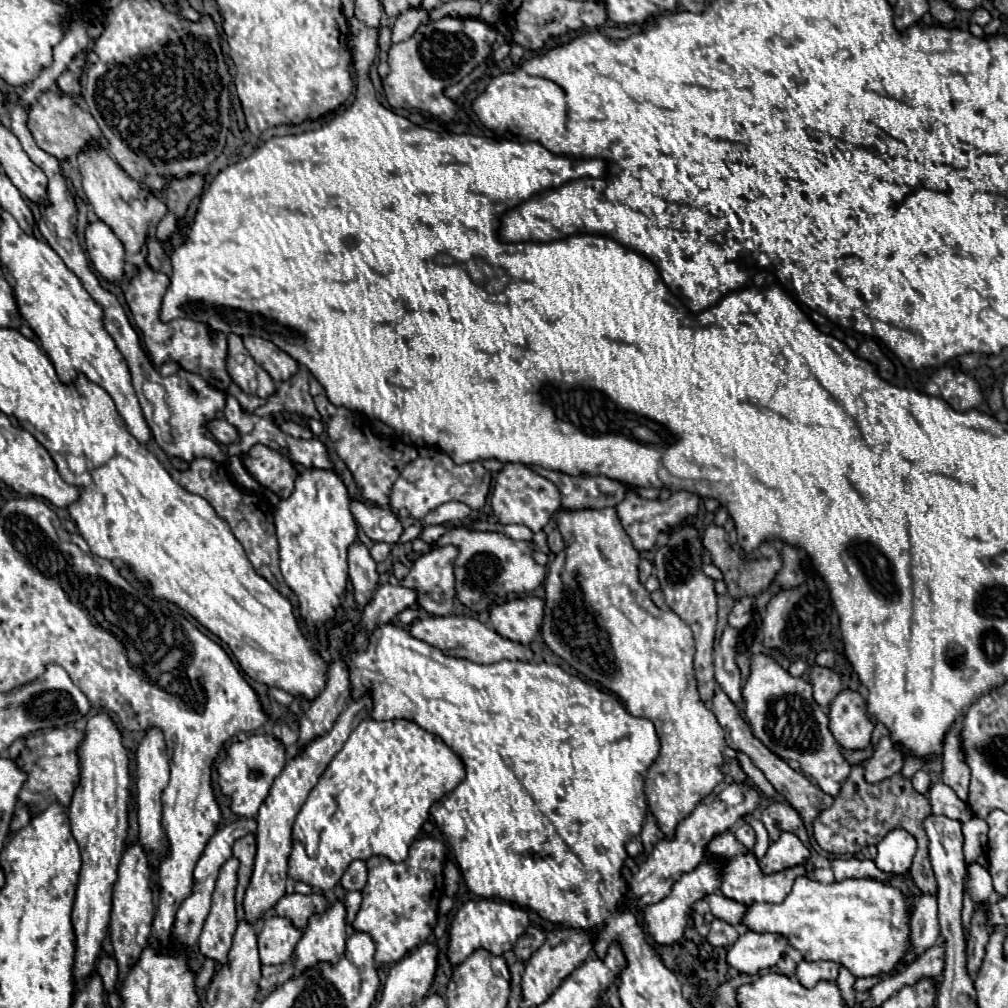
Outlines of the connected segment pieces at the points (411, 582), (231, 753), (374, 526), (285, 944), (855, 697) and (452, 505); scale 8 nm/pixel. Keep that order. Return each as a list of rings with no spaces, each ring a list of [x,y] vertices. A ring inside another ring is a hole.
[[[442,546],[422,554],[398,584],[418,592],[418,606],[434,616],[448,616],[454,602],[456,548]]]
[[[254,734],[248,736],[244,742],[234,742],[226,752],[224,762],[218,766],[220,786],[222,792],[232,798],[232,810],[238,816],[254,818],[258,814],[260,804],[268,796],[274,778],[282,772],[284,764],[286,764],[286,752],[282,748],[282,742],[276,740],[274,736]]]
[[[350,500],[350,512],[362,526],[366,536],[372,538],[374,542],[388,542],[388,544],[398,542],[402,534],[402,524],[390,508]]]
[[[274,916],[264,922],[258,932],[258,950],[262,964],[282,964],[288,962],[302,932],[292,926],[288,918]]]
[[[844,690],[844,692],[840,692],[834,698],[834,702],[830,706],[830,732],[834,734],[836,742],[842,748],[848,748],[848,750],[866,750],[872,744],[872,732],[874,732],[874,722],[870,718],[872,716],[868,714],[866,700],[858,692]]]
[[[446,502],[438,508],[434,508],[426,518],[422,520],[424,524],[460,524],[470,516],[470,508],[462,502]]]

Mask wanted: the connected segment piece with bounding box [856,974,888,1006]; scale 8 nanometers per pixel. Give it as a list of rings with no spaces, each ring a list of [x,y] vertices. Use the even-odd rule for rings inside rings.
[[[880,974],[880,976],[874,976],[874,978],[858,978],[856,980],[856,1006],[860,1006],[866,998],[868,998],[868,990],[880,980],[880,978],[886,978],[888,974]]]

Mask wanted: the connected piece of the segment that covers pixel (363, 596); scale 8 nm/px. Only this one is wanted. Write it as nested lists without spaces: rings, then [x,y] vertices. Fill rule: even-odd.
[[[356,542],[348,550],[348,566],[350,566],[350,580],[354,586],[354,602],[356,606],[364,608],[366,602],[370,602],[370,598],[374,596],[374,590],[378,586],[376,562],[370,558],[368,548]]]

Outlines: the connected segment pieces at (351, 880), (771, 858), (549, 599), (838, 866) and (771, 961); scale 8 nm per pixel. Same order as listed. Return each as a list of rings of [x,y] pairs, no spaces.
[[[354,860],[342,876],[342,886],[344,890],[362,890],[362,886],[366,886],[366,878],[368,878],[366,862]]]
[[[782,832],[782,836],[770,844],[768,852],[760,860],[760,870],[764,874],[774,874],[798,864],[806,864],[808,858],[810,850],[800,842],[800,838],[790,832]]]
[[[613,507],[602,510],[560,508],[554,514],[554,520],[566,544],[566,562],[564,572],[560,574],[562,590],[546,588],[542,638],[554,654],[562,656],[586,678],[598,682],[624,700],[626,710],[632,716],[648,718],[656,726],[662,748],[654,766],[646,774],[646,796],[650,812],[658,820],[658,828],[666,838],[672,838],[680,820],[684,820],[702,802],[702,798],[712,794],[726,778],[726,774],[722,774],[726,748],[722,728],[696,690],[692,668],[692,630],[672,610],[660,610],[650,600],[650,592],[638,580],[638,550],[632,546],[630,536],[622,528]]]
[[[840,858],[840,860],[832,860],[832,870],[834,870],[836,882],[846,878],[876,878],[882,882],[890,880],[890,874],[880,872],[872,860],[856,860],[856,858],[842,860]]]
[[[770,932],[742,934],[736,944],[728,950],[728,964],[744,974],[756,974],[758,970],[774,966],[790,946],[788,938]]]

